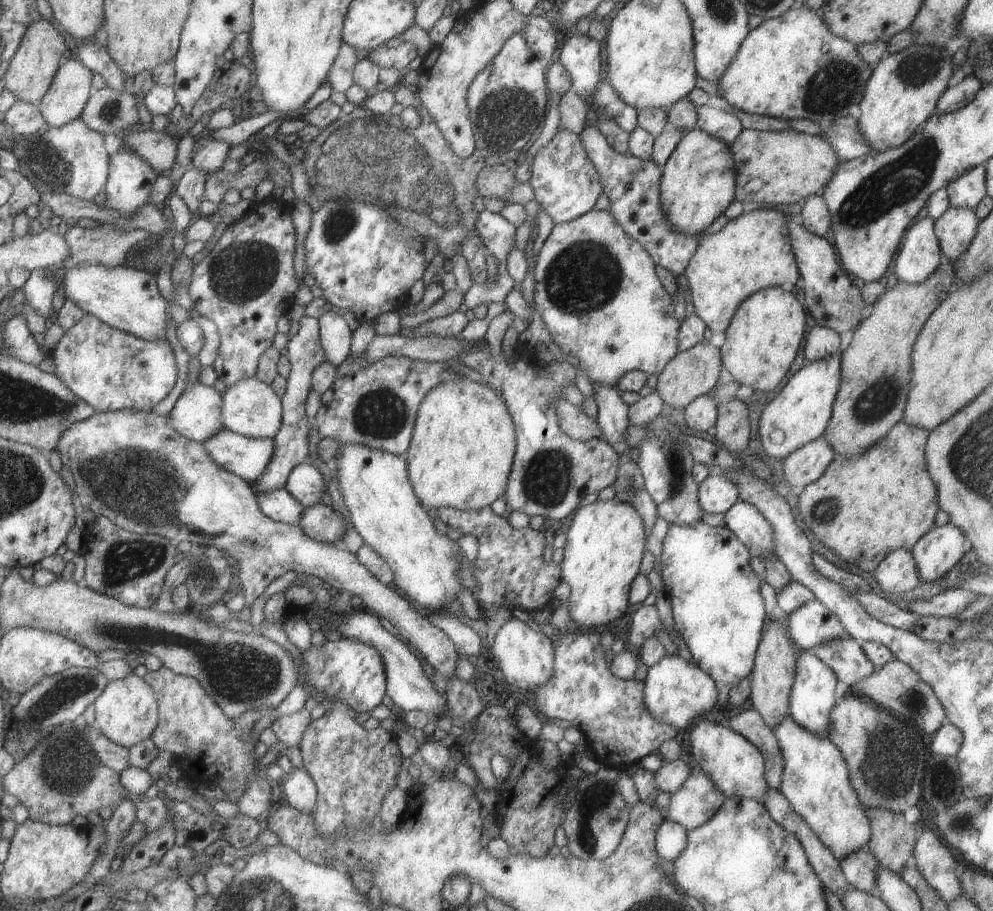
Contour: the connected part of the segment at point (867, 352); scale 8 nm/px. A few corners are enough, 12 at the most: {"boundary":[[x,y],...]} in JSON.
{"boundary":[[953,260],[897,281],[840,352],[825,442],[862,454],[903,418],[919,330]]}

